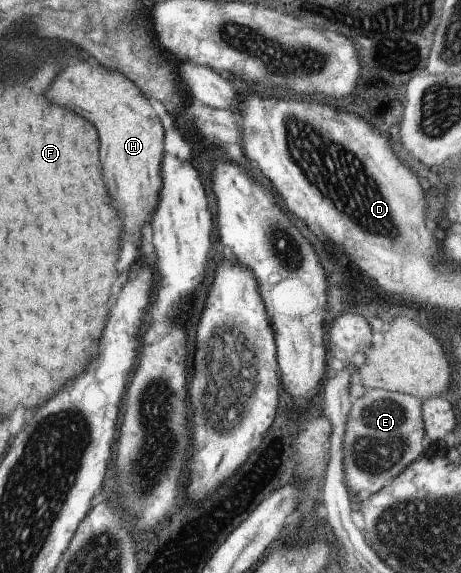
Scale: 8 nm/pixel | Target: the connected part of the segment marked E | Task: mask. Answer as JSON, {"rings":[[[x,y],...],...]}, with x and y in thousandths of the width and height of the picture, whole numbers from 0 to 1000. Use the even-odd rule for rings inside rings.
{"rings":[[[800,677],[779,695],[761,700],[753,721],[748,754],[742,768],[744,817],[751,846],[759,862],[783,866],[779,857],[811,860],[842,846],[885,810],[911,798],[926,775],[913,729],[913,698],[889,688],[842,684],[824,677]]]}

